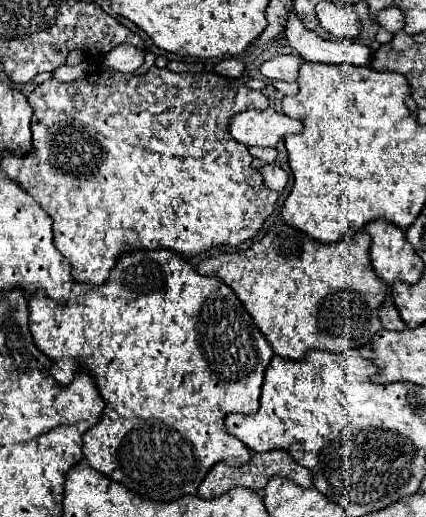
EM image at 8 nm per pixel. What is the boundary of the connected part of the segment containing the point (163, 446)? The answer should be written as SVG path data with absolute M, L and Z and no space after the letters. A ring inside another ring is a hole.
M126 251L116 261L116 267L110 271L110 277L104 285L94 287L86 283L72 285L72 297L66 303L54 303L54 299L42 295L40 291L34 291L28 295L28 307L30 307L30 331L34 335L34 343L40 351L44 351L54 365L50 367L50 373L58 383L70 383L74 379L74 373L78 367L86 367L98 385L98 391L104 399L104 411L100 415L100 421L94 425L94 429L88 429L84 433L84 459L94 467L96 471L104 473L106 477L126 485L130 491L150 497L154 501L170 501L182 495L196 495L198 485L202 483L204 475L210 471L210 467L218 461L226 461L232 467L242 467L252 455L250 449L234 435L230 435L224 427L224 417L228 413L254 413L258 411L260 391L264 383L264 369L268 367L274 351L262 331L256 327L250 313L244 309L242 301L236 297L236 293L218 277L200 275L182 255L174 251Z

